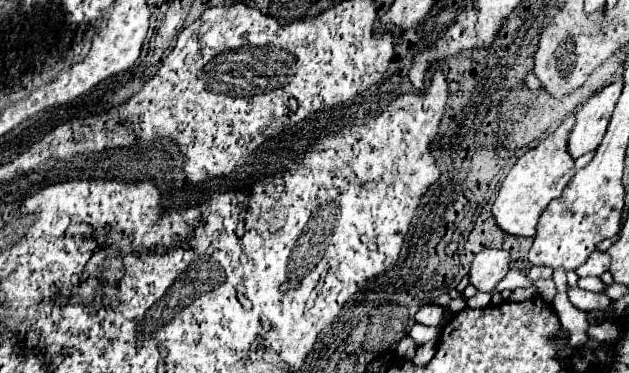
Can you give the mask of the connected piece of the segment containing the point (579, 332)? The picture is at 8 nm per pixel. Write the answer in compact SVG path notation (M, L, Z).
M555 269L552 277L556 285L556 296L553 301L562 327L569 333L569 344L573 348L581 347L589 339L587 330L590 326L587 313L570 303L567 297L567 278L563 269Z

